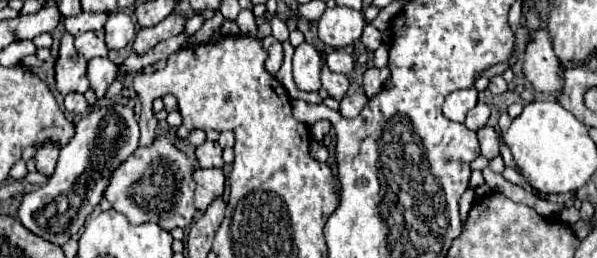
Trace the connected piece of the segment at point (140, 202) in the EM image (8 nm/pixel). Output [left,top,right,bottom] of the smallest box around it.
[104,138,196,230]

